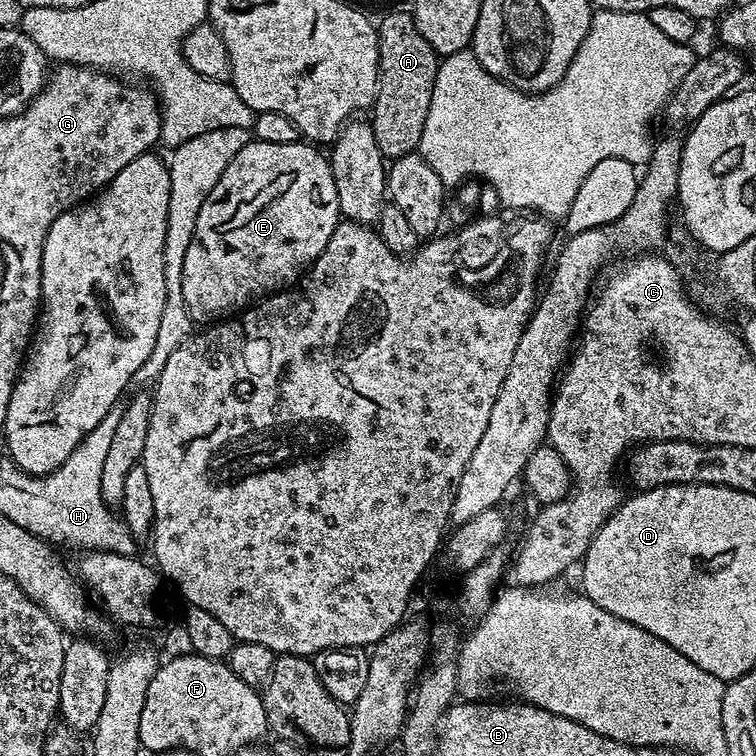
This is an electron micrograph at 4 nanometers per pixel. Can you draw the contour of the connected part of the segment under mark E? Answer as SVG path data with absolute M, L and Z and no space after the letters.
M255 138L249 139L238 154L234 154L234 162L226 166L222 178L218 178L218 186L210 190L202 210L198 212L198 226L194 226L194 238L190 242L190 250L186 250L186 258L182 264L182 296L186 298L186 310L190 318L197 325L211 326L225 318L231 318L244 311L245 308L295 285L300 277L312 267L312 263L326 250L326 242L330 242L330 234L341 222L340 203L338 202L338 186L334 186L334 174L329 157L324 156L319 147L308 142L294 144L277 144L275 142L262 142Z

